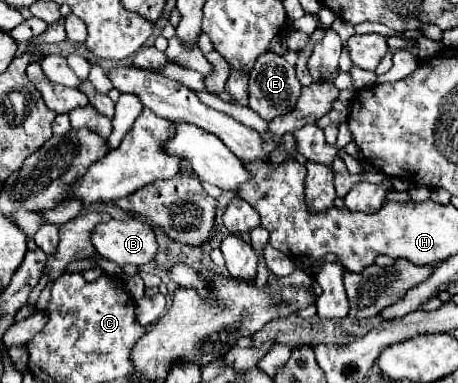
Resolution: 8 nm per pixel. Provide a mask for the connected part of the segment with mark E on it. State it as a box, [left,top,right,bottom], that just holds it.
[248,53,300,121]

